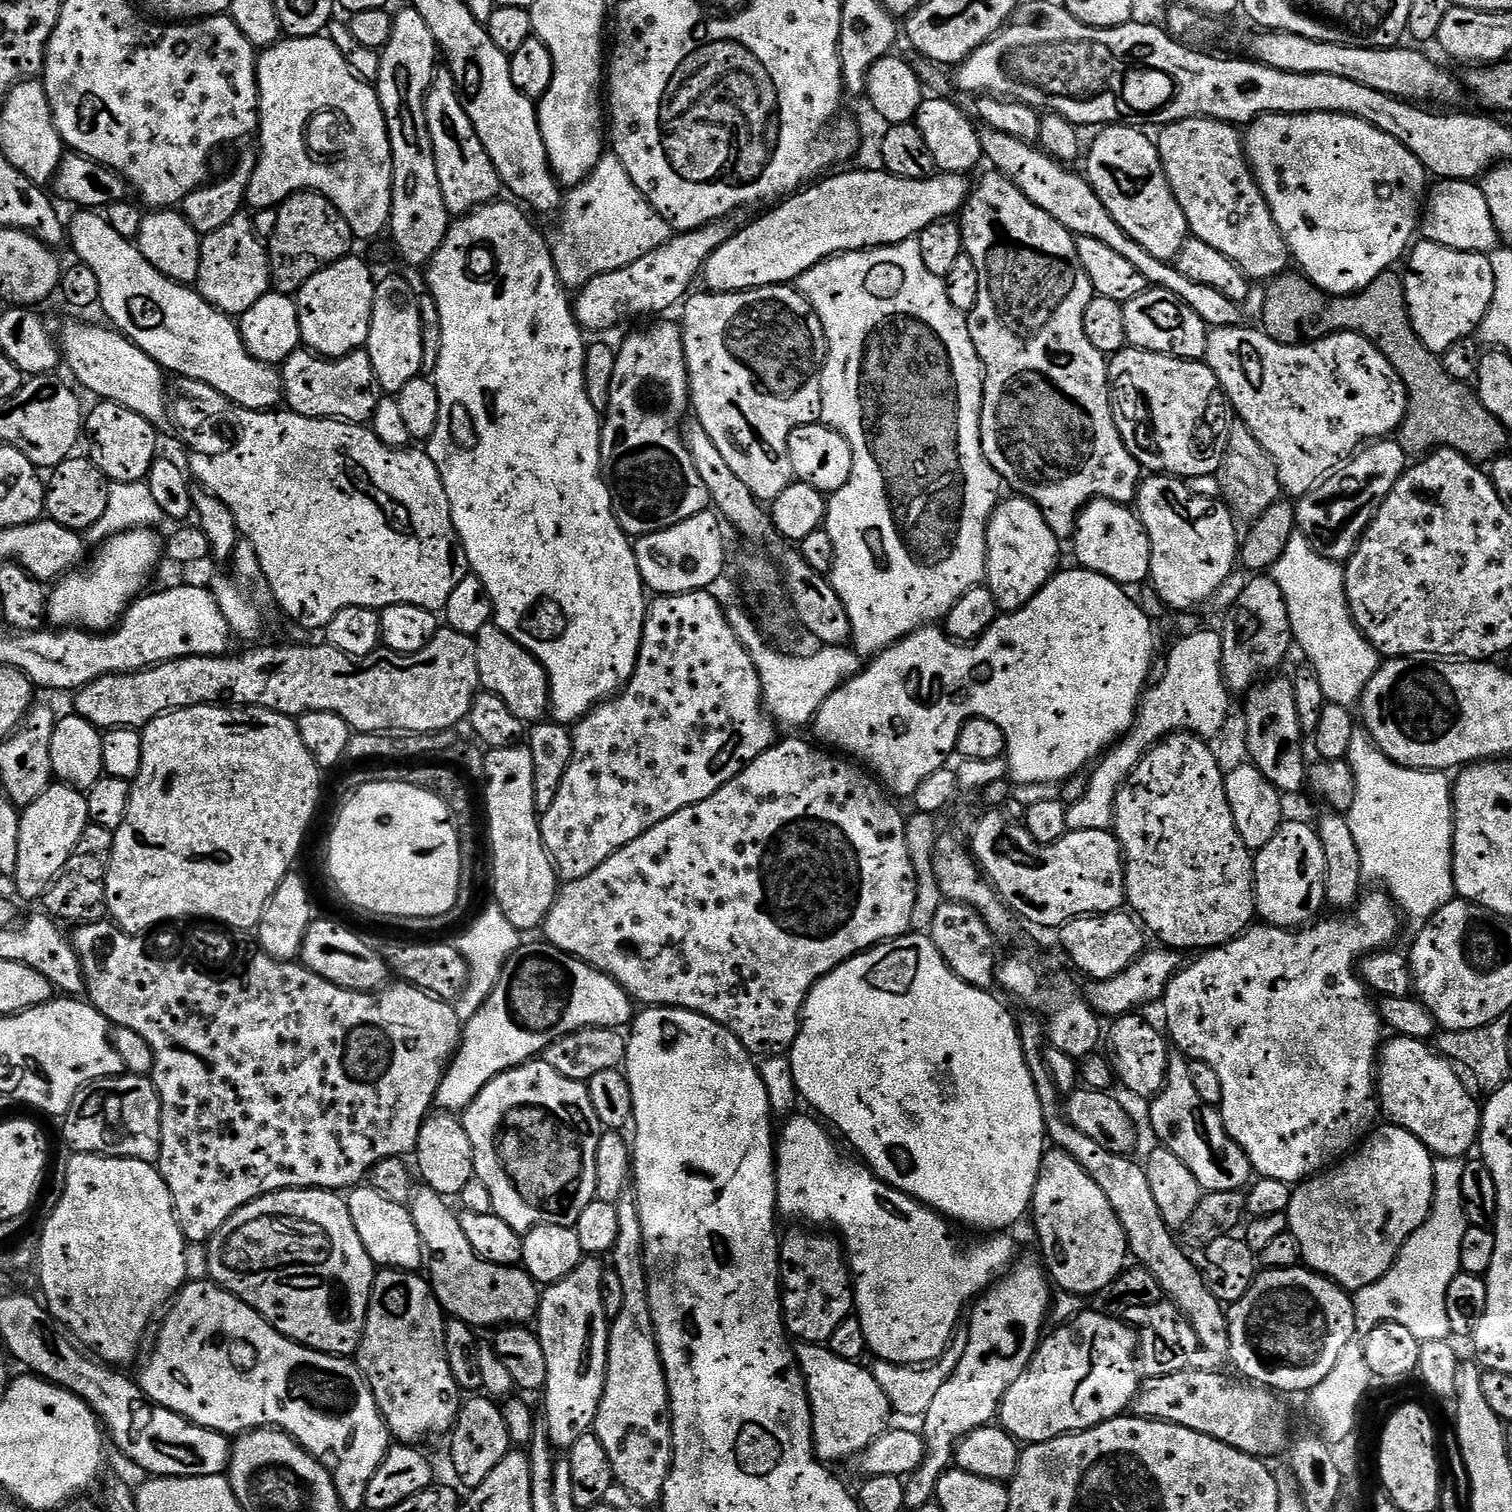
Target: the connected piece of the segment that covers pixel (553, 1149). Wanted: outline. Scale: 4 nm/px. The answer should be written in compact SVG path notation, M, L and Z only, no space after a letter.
M537 1058L535 1060L529 1060L526 1064L519 1064L516 1068L506 1070L500 1076L496 1076L489 1082L481 1092L475 1096L470 1102L470 1106L465 1108L462 1113L462 1123L466 1134L470 1138L470 1146L474 1150L474 1166L476 1167L474 1176L475 1179L486 1182L486 1190L490 1190L490 1202L492 1203L492 1210L495 1212L498 1218L502 1218L502 1222L507 1222L509 1226L514 1226L514 1230L518 1230L520 1233L529 1232L534 1226L539 1224L557 1224L558 1226L566 1226L567 1228L573 1227L578 1222L578 1214L582 1214L582 1210L586 1210L586 1206L590 1206L590 1202L596 1199L596 1171L594 1170L594 1154L598 1154L598 1142L600 1141L600 1134L602 1131L602 1125L598 1114L594 1114L594 1102L590 1102L590 1094L588 1093L587 1083L579 1080L571 1080L566 1078L562 1074L558 1074L558 1070L554 1070L554 1066L550 1066L545 1062L543 1058Z

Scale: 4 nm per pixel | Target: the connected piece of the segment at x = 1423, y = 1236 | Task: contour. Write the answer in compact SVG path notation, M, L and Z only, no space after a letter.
M1441 1157L1433 1163L1435 1190L1432 1212L1426 1222L1400 1247L1396 1261L1378 1282L1355 1293L1356 1330L1367 1334L1382 1322L1398 1322L1406 1326L1414 1338L1448 1340L1452 1336L1450 1318L1446 1318L1446 1290L1460 1271L1462 1234L1470 1227L1464 1215L1462 1170L1465 1161L1459 1157Z

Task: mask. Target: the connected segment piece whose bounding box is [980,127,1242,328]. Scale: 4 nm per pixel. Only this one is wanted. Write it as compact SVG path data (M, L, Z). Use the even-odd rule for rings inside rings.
M981 127L980 141L984 160L992 163L989 165L995 171L1001 172L1007 180L1014 182L1014 186L1018 186L1018 190L1022 190L1022 194L1026 194L1026 198L1034 202L1034 206L1046 210L1050 218L1062 222L1062 226L1066 226L1066 230L1070 230L1073 236L1098 238L1098 242L1110 246L1110 250L1116 251L1117 254L1122 254L1122 258L1127 258L1138 270L1138 274L1146 278L1148 285L1166 290L1182 302L1186 302L1186 306L1190 306L1194 314L1198 314L1198 318L1202 318L1204 324L1210 328L1237 327L1241 323L1241 305L1226 298L1226 294L1222 294L1219 290L1214 290L1214 286L1190 282L1186 274L1177 270L1175 263L1154 258L1154 254L1148 253L1144 247L1138 246L1138 242L1131 240L1126 230L1122 230L1122 226L1114 222L1110 210L1102 206L1102 198L1098 198L1096 191L1081 173L1079 176L1078 173L1071 172L1073 169L1069 165L1055 160L1051 154L1036 144L1027 144L1018 138L1010 138L1010 134L1002 134L1002 130Z

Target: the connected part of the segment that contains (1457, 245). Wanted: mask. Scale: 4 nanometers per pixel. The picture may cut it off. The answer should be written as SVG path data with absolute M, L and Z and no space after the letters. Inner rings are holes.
M1441 180L1435 186L1436 189L1433 187L1427 193L1422 209L1423 239L1463 252L1487 253L1488 244L1495 245L1498 237L1490 218L1490 206L1486 206L1486 198L1482 198L1479 183L1470 180Z

